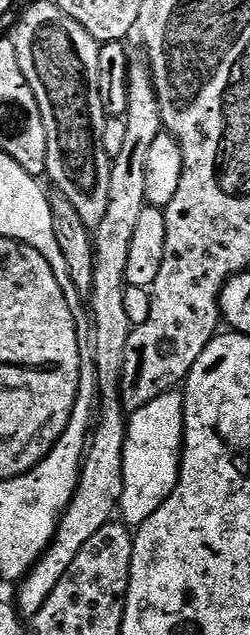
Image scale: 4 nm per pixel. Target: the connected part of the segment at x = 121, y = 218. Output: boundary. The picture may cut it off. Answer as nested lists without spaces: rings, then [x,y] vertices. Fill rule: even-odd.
[[[134,55],[129,63],[129,105],[125,118],[126,145],[121,158],[113,160],[113,181],[109,191],[109,209],[104,221],[96,229],[94,237],[95,265],[92,289],[94,301],[94,354],[99,375],[96,402],[96,426],[92,432],[92,442],[85,454],[81,469],[81,479],[74,494],[72,504],[62,516],[54,541],[47,548],[34,570],[21,580],[16,607],[23,616],[39,615],[42,606],[49,601],[52,593],[70,574],[76,557],[92,542],[94,535],[115,518],[124,493],[124,451],[126,449],[126,428],[128,411],[122,397],[122,376],[126,367],[127,345],[133,324],[126,307],[125,276],[128,253],[135,236],[137,222],[146,200],[147,163],[154,141],[163,134],[162,112],[158,105],[157,91],[153,89],[153,78],[149,74],[150,60],[147,56]]]

